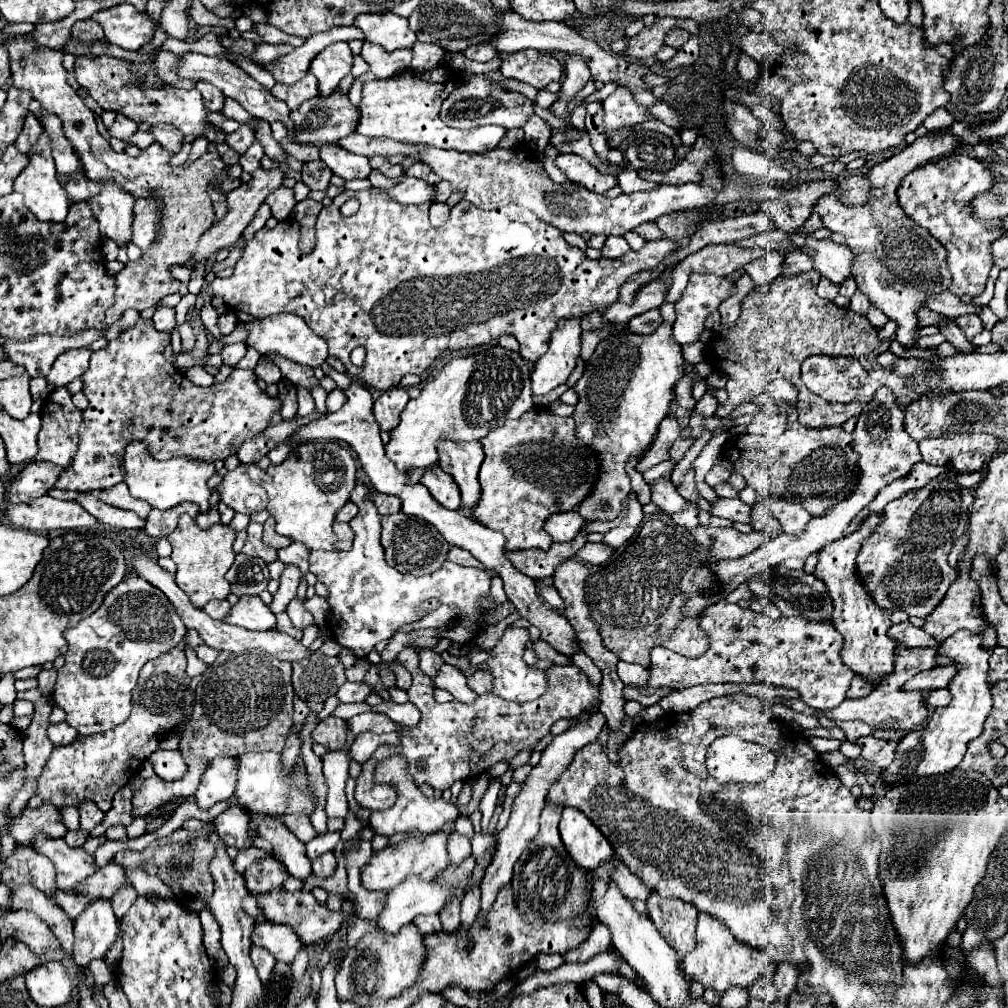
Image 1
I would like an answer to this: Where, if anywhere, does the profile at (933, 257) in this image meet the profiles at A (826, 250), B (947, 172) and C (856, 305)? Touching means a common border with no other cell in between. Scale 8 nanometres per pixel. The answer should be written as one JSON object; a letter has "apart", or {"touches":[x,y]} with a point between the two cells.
{"A":{"touches":[854,258]},"B":{"touches":[920,225]},"C":{"touches":[866,296]}}

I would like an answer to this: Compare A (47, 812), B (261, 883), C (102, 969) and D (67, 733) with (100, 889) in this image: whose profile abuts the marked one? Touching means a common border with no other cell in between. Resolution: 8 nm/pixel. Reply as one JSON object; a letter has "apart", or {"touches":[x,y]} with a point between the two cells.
{"A":"apart","B":"apart","C":"apart","D":"apart"}

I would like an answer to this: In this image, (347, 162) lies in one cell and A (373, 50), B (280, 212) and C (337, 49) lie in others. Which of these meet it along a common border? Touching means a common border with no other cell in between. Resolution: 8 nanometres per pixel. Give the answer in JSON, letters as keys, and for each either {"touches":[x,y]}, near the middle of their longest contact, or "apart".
{"A":"apart","B":"apart","C":"apart"}

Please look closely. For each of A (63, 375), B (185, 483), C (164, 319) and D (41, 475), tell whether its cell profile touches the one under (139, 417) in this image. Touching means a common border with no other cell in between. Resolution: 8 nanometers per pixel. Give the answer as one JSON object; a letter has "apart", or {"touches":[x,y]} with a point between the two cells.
{"A":{"touches":[88,364]},"B":{"touches":[157,458]},"C":{"touches":[156,329]},"D":{"touches":[58,477]}}

